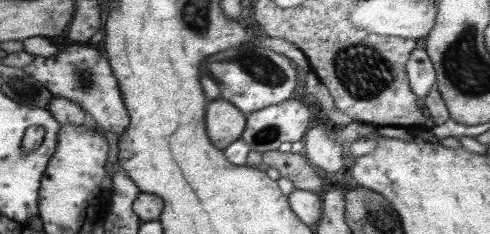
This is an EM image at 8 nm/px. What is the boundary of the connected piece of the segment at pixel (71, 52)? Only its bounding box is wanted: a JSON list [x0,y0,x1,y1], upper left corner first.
[21,42,129,137]

